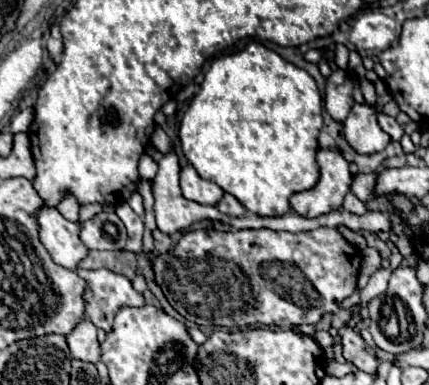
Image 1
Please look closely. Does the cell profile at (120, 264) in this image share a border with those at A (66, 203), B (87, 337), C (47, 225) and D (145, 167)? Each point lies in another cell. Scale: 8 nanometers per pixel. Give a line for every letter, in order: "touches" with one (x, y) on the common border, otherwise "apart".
A: apart
B: apart
C: touches (82, 259)
D: apart

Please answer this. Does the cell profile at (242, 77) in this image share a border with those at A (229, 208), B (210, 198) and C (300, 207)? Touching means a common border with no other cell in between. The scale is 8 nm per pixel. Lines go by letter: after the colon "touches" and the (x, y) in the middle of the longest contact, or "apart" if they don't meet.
A: touches (237, 200)
B: touches (205, 178)
C: touches (308, 188)

